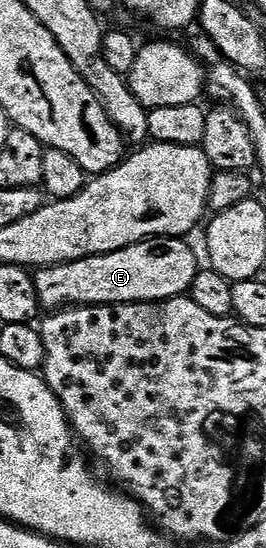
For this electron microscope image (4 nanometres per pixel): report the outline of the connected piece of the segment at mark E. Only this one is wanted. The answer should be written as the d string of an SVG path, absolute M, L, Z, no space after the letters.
M152 236L150 240L130 244L121 250L38 269L33 279L39 295L40 309L62 310L92 304L154 304L156 300L172 300L174 296L190 293L193 278L201 270L201 260L199 264L194 250L187 242L178 236Z

